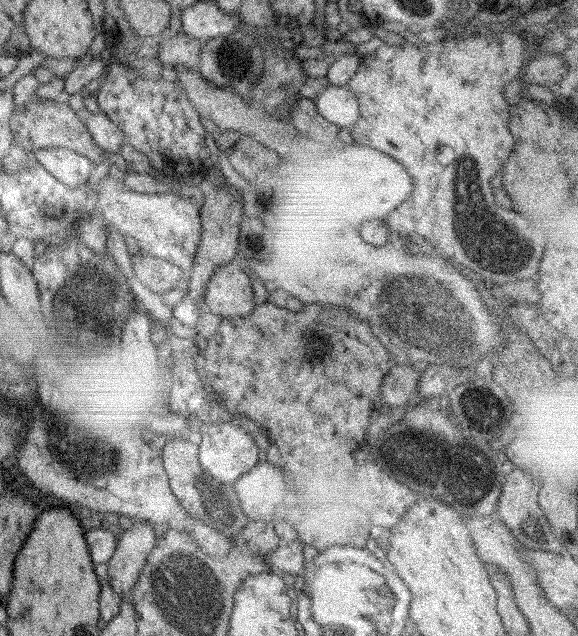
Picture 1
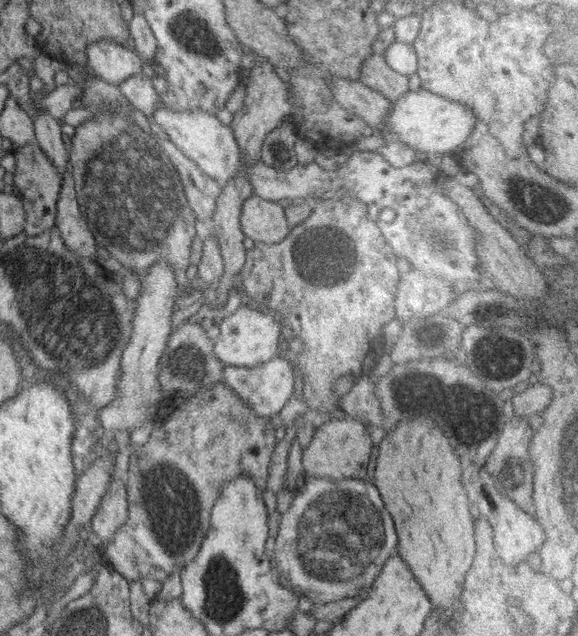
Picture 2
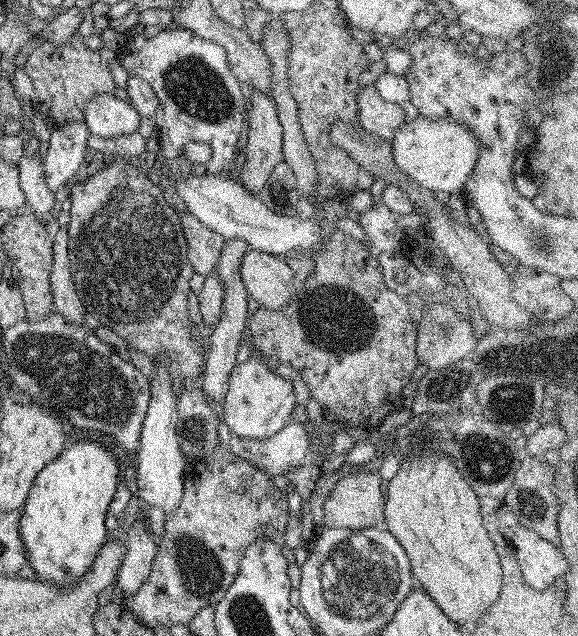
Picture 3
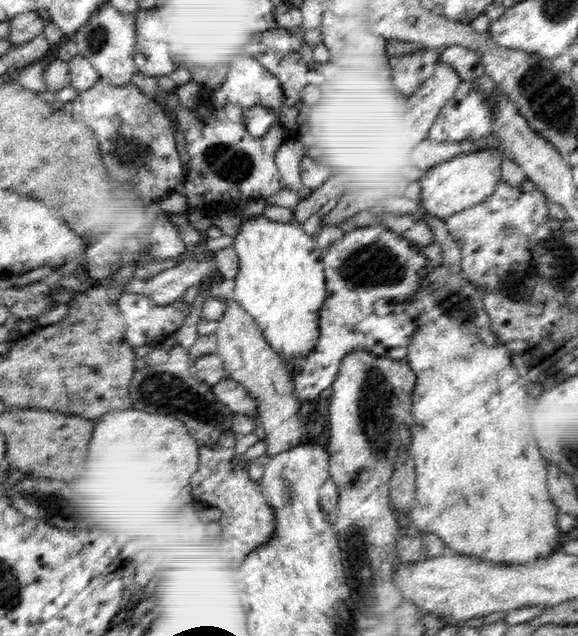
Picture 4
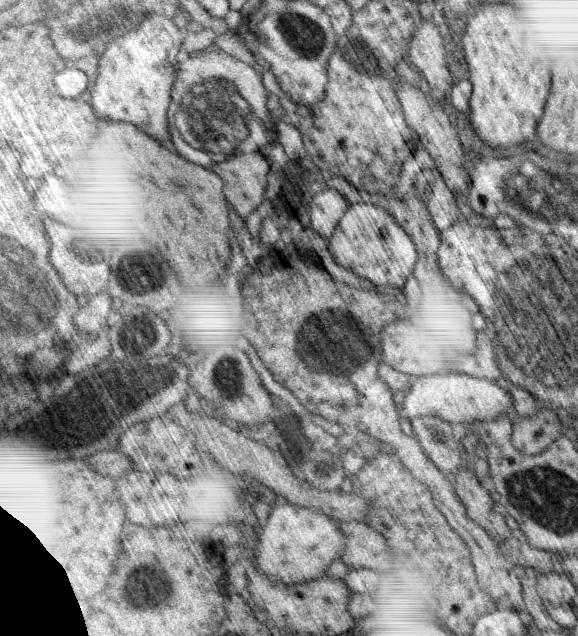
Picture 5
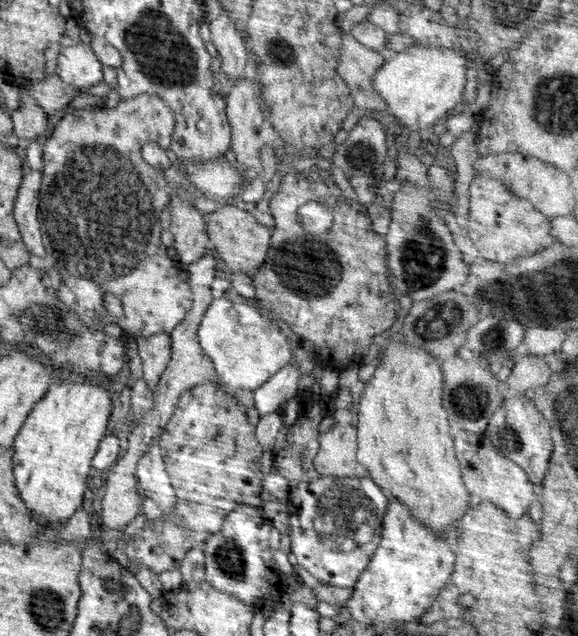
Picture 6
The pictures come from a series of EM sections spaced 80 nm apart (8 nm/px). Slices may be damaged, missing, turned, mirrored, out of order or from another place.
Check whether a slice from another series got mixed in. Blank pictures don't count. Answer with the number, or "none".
4

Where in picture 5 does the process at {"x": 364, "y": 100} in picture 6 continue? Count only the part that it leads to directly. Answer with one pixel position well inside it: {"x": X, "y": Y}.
{"x": 365, "y": 548}

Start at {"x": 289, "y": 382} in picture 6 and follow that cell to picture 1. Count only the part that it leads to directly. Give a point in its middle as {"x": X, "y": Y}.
{"x": 260, "y": 491}

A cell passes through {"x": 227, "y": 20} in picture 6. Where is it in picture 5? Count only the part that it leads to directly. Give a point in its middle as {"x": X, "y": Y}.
{"x": 478, "y": 507}

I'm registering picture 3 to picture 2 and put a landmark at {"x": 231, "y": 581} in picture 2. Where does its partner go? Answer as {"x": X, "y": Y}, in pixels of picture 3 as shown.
{"x": 264, "y": 622}

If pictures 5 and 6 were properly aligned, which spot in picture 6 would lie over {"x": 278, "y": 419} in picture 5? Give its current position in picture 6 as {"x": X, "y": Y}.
{"x": 387, "y": 216}

